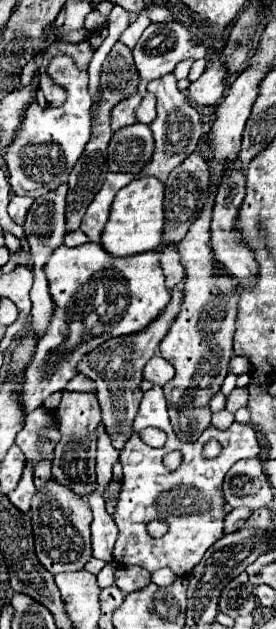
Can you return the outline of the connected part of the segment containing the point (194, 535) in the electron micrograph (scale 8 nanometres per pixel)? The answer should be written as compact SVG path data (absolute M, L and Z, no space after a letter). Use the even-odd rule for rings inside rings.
M153 386L149 392L143 394L137 418L135 418L135 434L129 438L121 452L123 464L123 486L119 494L119 504L113 514L113 520L119 528L119 538L115 542L113 558L119 564L137 564L149 572L157 568L171 568L177 576L189 576L191 570L201 562L203 554L211 544L215 544L223 534L223 520L225 520L225 498L221 492L221 484L229 468L241 458L259 456L257 434L249 424L233 422L227 430L207 428L201 438L193 444L183 444L175 438L167 404L161 386ZM147 426L161 428L167 434L167 444L163 448L151 448L141 438L139 432ZM207 440L217 440L221 444L221 454L217 458L207 460L203 456L203 446ZM179 450L183 460L177 470L169 470L163 466L161 458L167 452ZM153 518L161 518L169 522L169 532L165 538L151 538L145 530L147 522Z

